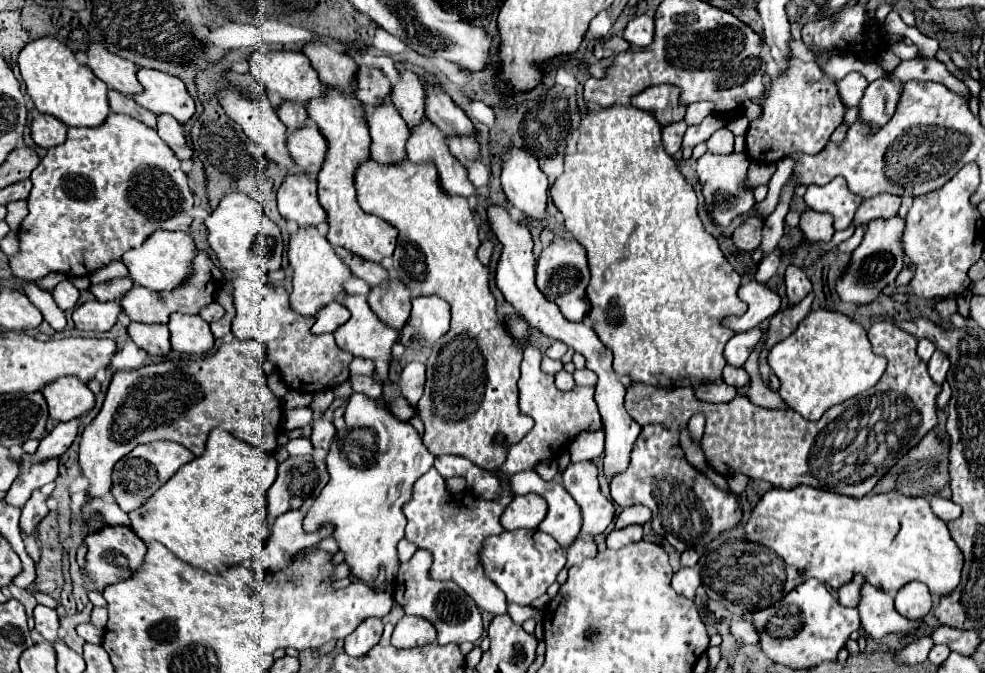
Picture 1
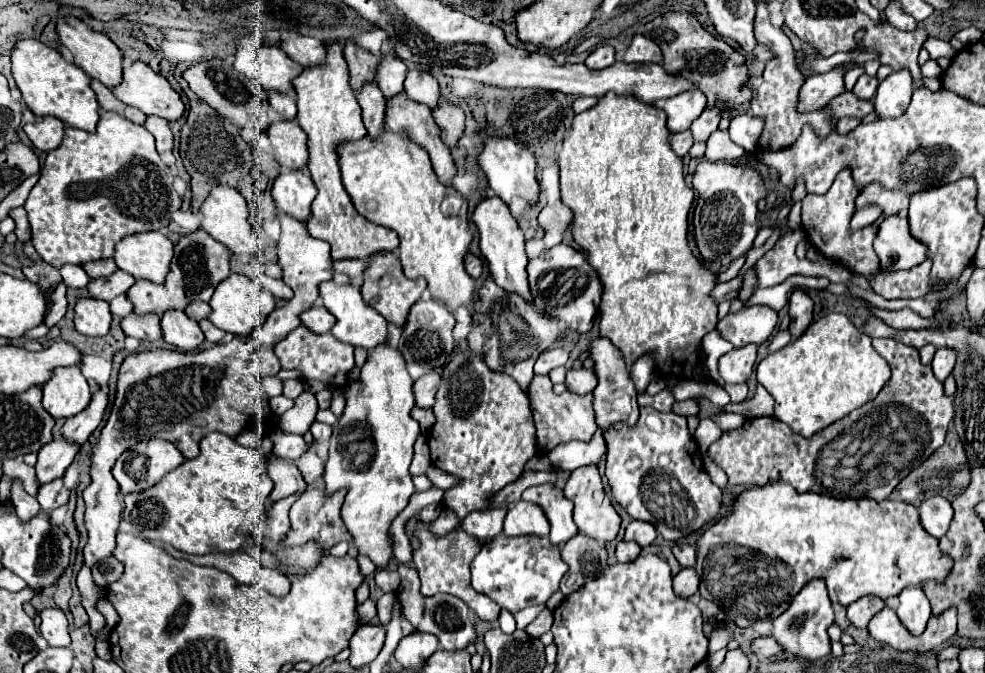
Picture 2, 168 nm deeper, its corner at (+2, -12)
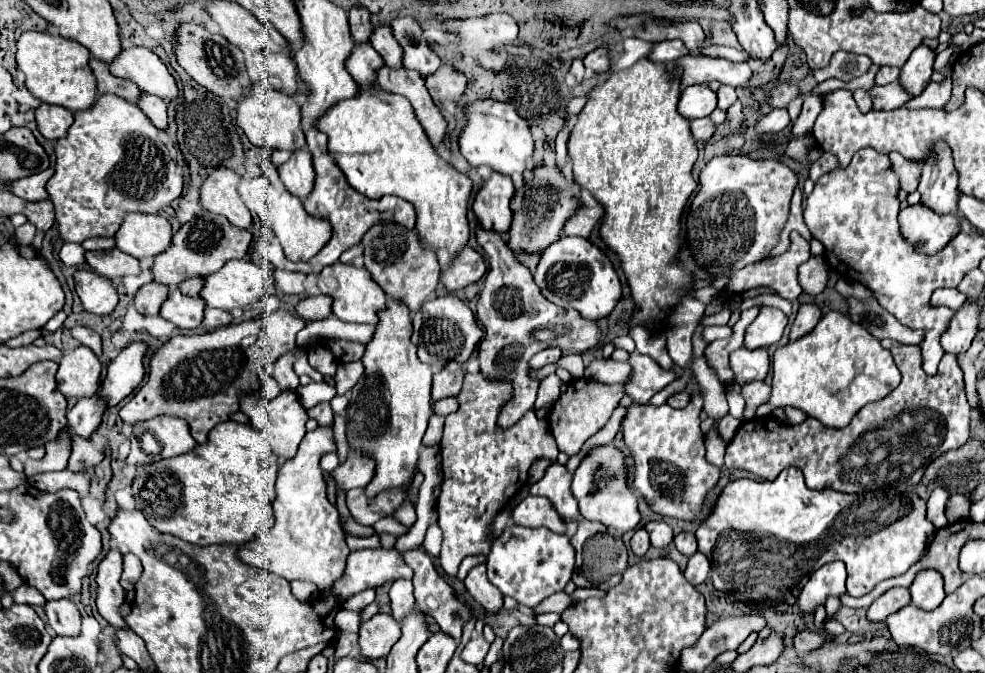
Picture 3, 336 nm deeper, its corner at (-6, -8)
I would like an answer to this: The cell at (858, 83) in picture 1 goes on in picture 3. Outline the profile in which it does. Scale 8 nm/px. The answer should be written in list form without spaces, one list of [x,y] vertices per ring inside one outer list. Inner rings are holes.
[[[882,66],[876,74],[876,84],[890,84],[894,80],[898,80],[900,76],[900,68],[894,68],[894,66]]]

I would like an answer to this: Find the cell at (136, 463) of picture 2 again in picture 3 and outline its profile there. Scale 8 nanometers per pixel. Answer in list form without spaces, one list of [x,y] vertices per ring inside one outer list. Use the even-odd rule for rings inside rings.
[[[154,416],[134,426],[130,446],[128,464],[134,466],[190,452],[190,448],[196,446],[196,440],[192,438],[186,420],[178,416]]]

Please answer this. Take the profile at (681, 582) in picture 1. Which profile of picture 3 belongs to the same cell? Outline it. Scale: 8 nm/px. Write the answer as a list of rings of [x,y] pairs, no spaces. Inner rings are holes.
[[[696,552],[694,556],[690,556],[688,566],[686,566],[686,570],[684,570],[686,580],[696,586],[696,584],[706,582],[708,574],[710,574],[710,562],[708,562],[708,558],[706,558],[702,552]]]

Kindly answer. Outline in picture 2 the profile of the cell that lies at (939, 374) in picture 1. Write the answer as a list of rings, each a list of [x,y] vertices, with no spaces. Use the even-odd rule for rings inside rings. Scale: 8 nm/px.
[[[938,348],[938,350],[936,350],[936,356],[934,356],[934,360],[932,360],[932,372],[934,372],[934,376],[936,376],[940,382],[944,382],[944,380],[952,374],[954,364],[956,364],[956,354],[954,354],[954,350],[950,350],[950,348]]]

